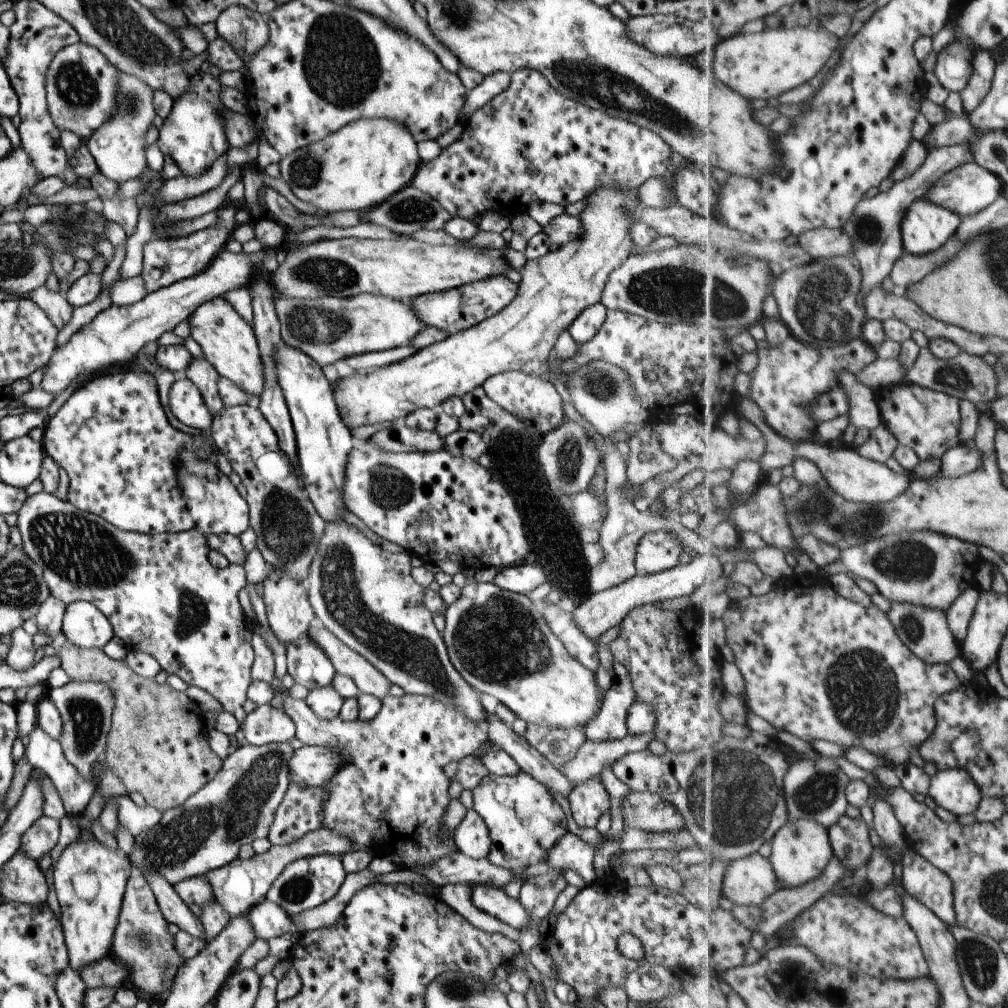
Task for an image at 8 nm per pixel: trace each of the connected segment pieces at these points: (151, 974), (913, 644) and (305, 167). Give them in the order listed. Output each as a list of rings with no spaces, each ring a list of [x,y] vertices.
[[[133,871],[126,884],[123,903],[114,930],[110,957],[124,962],[128,968],[128,984],[150,1002],[163,1001],[174,984],[174,974],[182,964],[182,956],[174,948],[174,935],[168,931],[158,900],[142,874]]]
[[[892,602],[892,610],[887,614],[894,622],[901,640],[928,661],[928,664],[950,664],[954,658],[963,655],[962,643],[956,638],[955,632],[952,632],[947,612],[910,603]]]
[[[362,118],[329,134],[320,142],[282,157],[279,168],[282,179],[289,185],[296,198],[326,213],[337,213],[363,211],[386,202],[392,194],[396,194],[411,182],[421,162],[418,143],[404,126],[386,118]]]

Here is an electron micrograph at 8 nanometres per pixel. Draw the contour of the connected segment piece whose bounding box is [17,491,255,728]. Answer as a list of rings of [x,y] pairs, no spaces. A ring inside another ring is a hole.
[[[41,491],[37,494],[29,496],[24,502],[24,506],[20,507],[17,512],[18,521],[17,528],[20,531],[22,538],[22,550],[26,552],[26,556],[42,568],[44,575],[44,582],[50,590],[50,596],[62,600],[64,604],[74,603],[78,600],[91,602],[104,616],[108,617],[108,622],[112,626],[114,634],[124,641],[124,644],[129,649],[136,649],[145,652],[155,658],[162,669],[169,674],[176,674],[189,686],[196,686],[206,690],[212,695],[220,704],[222,704],[224,711],[234,715],[242,728],[244,720],[246,720],[247,712],[244,710],[244,703],[247,701],[247,690],[252,680],[251,668],[254,662],[254,651],[252,648],[252,637],[254,636],[254,624],[248,622],[248,629],[246,629],[246,614],[240,606],[238,601],[238,592],[247,586],[246,573],[243,566],[240,564],[229,564],[226,568],[216,568],[208,560],[208,542],[206,542],[206,535],[198,532],[195,528],[179,533],[136,533],[120,530],[117,526],[109,523],[101,516],[94,513],[82,511],[76,508],[71,502],[63,501],[56,497],[56,495],[48,494]]]

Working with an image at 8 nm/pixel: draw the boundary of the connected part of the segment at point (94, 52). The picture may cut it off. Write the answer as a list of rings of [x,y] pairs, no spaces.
[[[82,41],[56,52],[46,73],[45,90],[48,112],[59,132],[70,130],[87,140],[102,124],[106,124],[106,120],[110,120],[118,108],[116,92],[120,73],[98,48]]]

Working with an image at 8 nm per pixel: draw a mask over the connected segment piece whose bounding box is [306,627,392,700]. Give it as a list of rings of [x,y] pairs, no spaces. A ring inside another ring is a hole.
[[[326,627],[320,630],[309,628],[308,638],[324,650],[335,666],[335,672],[350,676],[356,683],[359,693],[369,694],[384,700],[390,695],[391,682],[373,664],[370,664],[359,652],[342,644]]]

